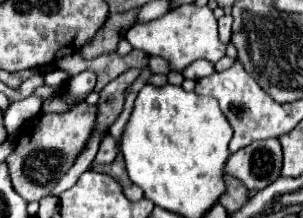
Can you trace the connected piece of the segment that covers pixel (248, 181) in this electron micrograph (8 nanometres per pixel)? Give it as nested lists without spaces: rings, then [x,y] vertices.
[[[278,138],[258,140],[234,152],[226,162],[226,172],[238,178],[248,190],[262,190],[272,184],[282,170],[282,148]]]

